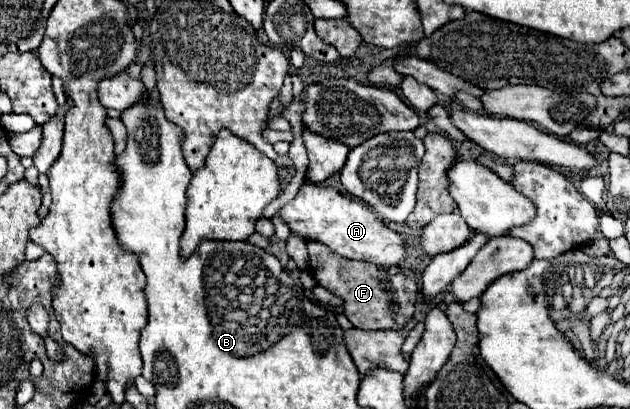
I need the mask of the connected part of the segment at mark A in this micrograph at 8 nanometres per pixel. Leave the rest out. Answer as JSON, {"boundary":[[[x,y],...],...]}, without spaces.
{"boundary":[[[303,182],[299,194],[279,210],[279,216],[301,238],[323,242],[335,254],[347,256],[351,260],[363,260],[389,268],[401,264],[407,256],[405,238],[399,232],[391,230],[365,202],[347,198],[325,184]]]}

